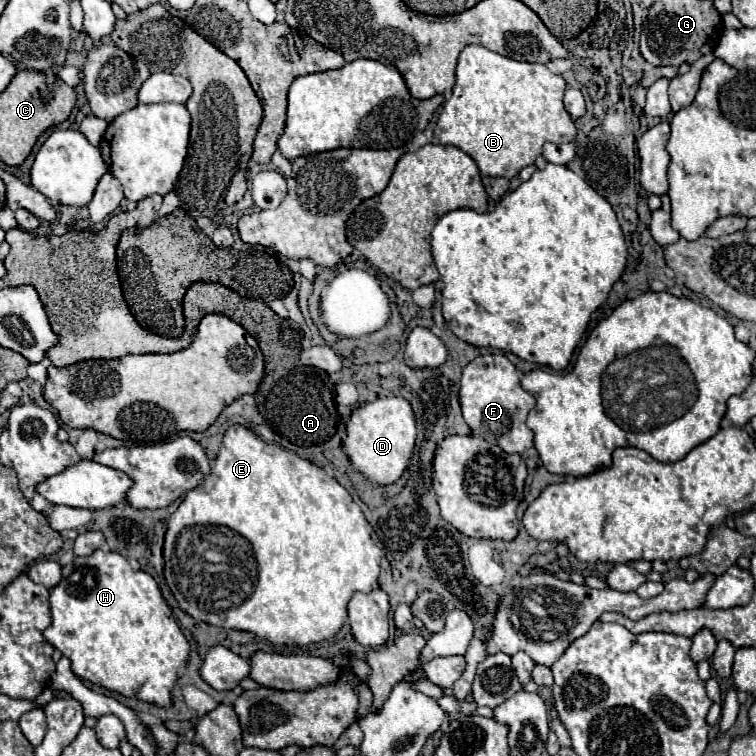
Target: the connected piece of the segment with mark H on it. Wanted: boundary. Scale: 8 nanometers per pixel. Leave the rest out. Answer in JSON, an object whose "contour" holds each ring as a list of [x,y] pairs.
{"contour":[[[103,550],[85,558],[77,556],[71,564],[63,566],[61,572],[61,584],[51,588],[51,626],[43,632],[45,640],[71,660],[71,670],[79,678],[121,692],[123,696],[135,696],[157,706],[169,706],[177,672],[185,666],[189,656],[189,644],[153,576],[143,570],[133,570],[121,554]]]}

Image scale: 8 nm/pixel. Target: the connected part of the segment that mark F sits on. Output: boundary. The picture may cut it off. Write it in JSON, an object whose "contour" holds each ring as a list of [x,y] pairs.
{"contour":[[[501,352],[477,356],[467,364],[461,376],[459,402],[463,408],[463,418],[475,436],[501,446],[509,454],[523,454],[533,448],[533,430],[527,428],[525,420],[529,410],[535,408],[535,400],[519,384],[521,372],[509,362]]]}

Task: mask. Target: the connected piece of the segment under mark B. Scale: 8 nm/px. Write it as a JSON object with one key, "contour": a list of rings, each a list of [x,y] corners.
{"contour":[[[467,46],[457,62],[457,82],[437,120],[435,136],[469,154],[483,176],[513,178],[535,162],[545,142],[571,142],[577,128],[563,108],[565,80],[545,64],[505,58],[485,46]]]}

